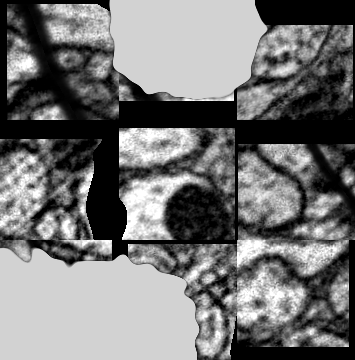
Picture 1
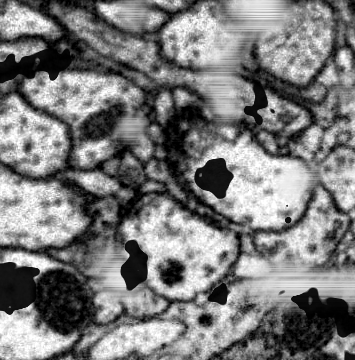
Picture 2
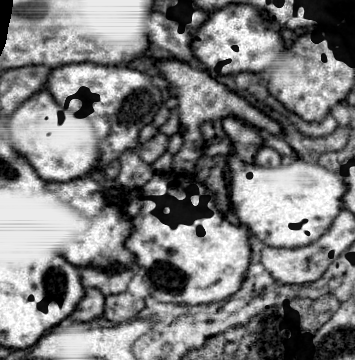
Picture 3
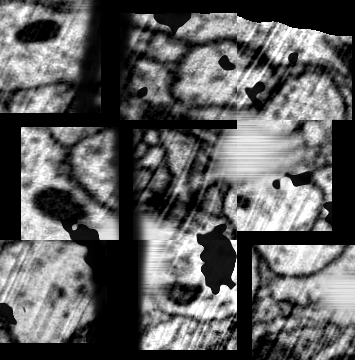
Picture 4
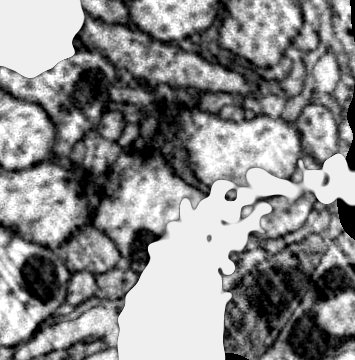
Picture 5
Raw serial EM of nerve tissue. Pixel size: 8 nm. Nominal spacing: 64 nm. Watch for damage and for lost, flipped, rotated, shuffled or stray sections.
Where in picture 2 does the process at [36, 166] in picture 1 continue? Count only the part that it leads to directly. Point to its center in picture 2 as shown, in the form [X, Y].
[299, 40]

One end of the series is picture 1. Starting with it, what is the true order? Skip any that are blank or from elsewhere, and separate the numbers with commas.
1, 2, 5, 3, 4

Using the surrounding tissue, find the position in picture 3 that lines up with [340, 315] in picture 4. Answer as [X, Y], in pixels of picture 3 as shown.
[335, 289]

